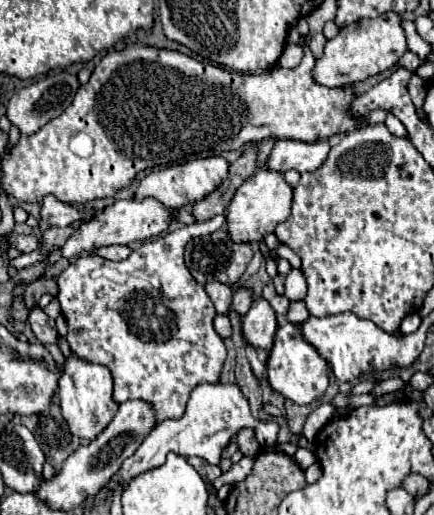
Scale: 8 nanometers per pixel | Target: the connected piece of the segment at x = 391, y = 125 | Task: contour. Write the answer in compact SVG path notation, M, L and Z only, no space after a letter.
M389 115L389 117L385 119L385 125L387 125L387 129L389 129L393 135L397 135L397 137L409 137L405 125L403 125L395 115Z

